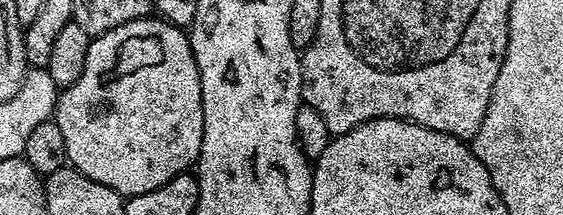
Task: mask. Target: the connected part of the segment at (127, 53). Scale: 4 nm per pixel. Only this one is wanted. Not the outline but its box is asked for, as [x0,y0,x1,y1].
[54,16,204,196]

